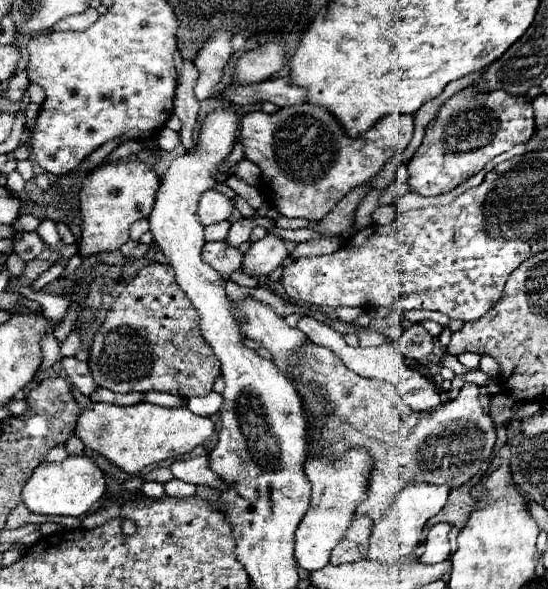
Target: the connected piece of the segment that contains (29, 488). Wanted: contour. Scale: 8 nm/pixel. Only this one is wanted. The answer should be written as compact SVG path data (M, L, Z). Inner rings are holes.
M67 457L63 463L39 465L23 487L23 503L39 515L71 515L83 517L105 493L103 471L89 457Z

